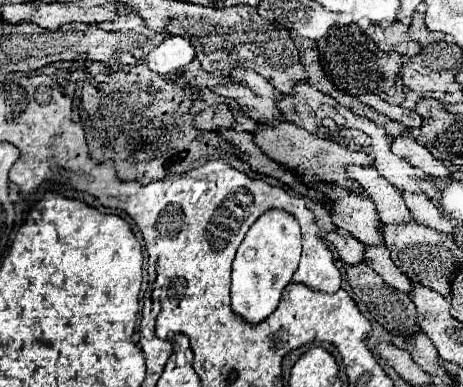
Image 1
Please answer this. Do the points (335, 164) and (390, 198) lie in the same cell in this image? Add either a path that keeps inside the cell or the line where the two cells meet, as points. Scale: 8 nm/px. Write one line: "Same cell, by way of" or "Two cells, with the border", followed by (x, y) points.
Two cells, with the border (364, 193), (361, 185), (357, 184), (356, 180), (350, 179), (347, 176), (346, 167), (348, 165), (372, 166)

